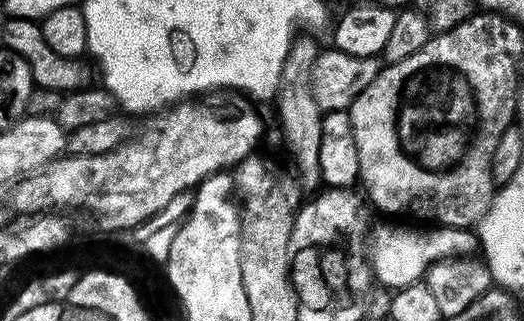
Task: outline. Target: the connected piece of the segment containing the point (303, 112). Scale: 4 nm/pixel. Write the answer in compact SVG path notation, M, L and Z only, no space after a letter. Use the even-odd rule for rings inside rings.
M296 37L291 43L289 52L285 55L283 77L277 91L279 98L279 116L283 120L283 138L289 149L295 153L295 162L303 170L320 169L319 157L323 146L324 111L320 110L315 93L311 90L313 64L317 60L320 43L311 38Z

